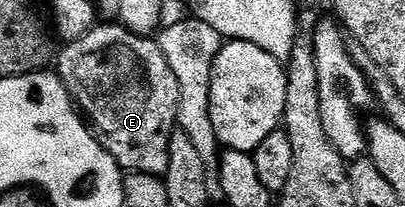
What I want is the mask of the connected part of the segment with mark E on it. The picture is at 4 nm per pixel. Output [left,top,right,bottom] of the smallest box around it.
[56,24,180,175]

